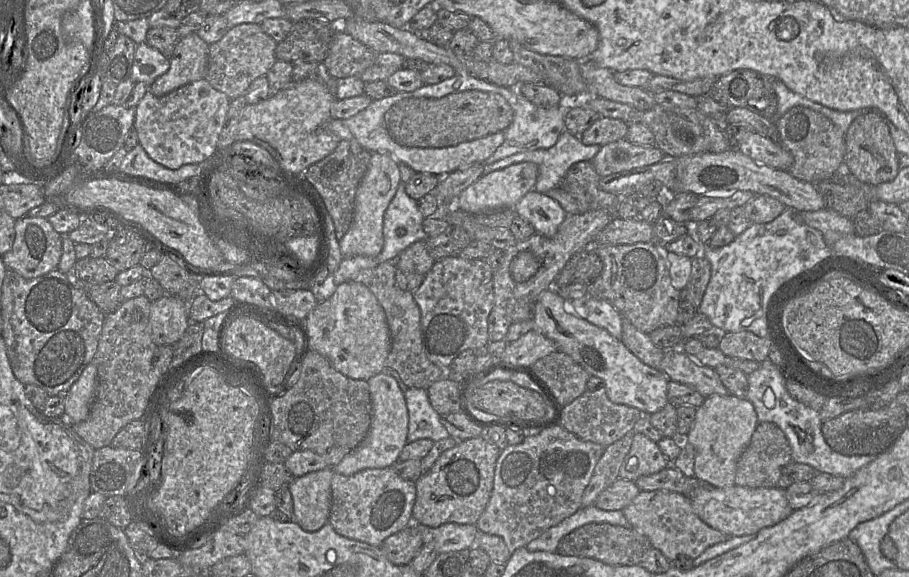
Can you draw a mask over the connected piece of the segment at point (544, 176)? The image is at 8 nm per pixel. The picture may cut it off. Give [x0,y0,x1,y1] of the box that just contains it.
[484,130,601,193]

